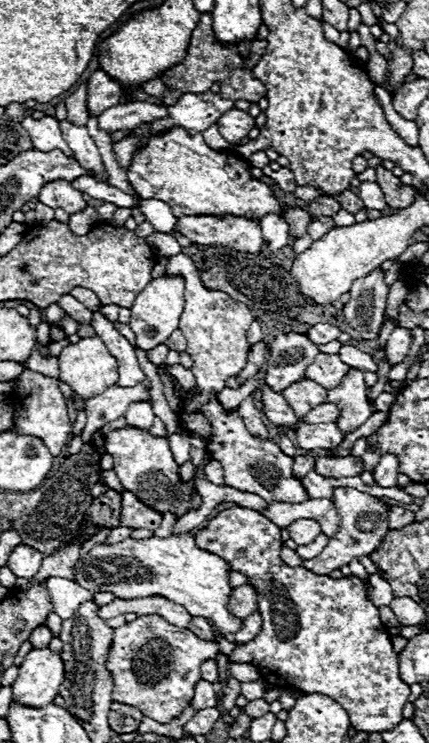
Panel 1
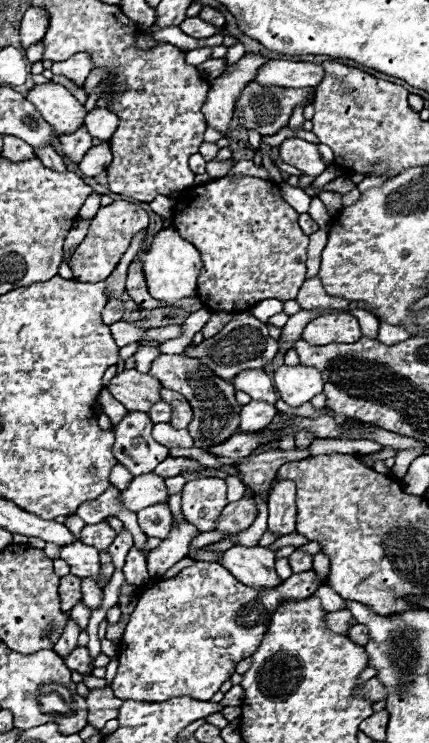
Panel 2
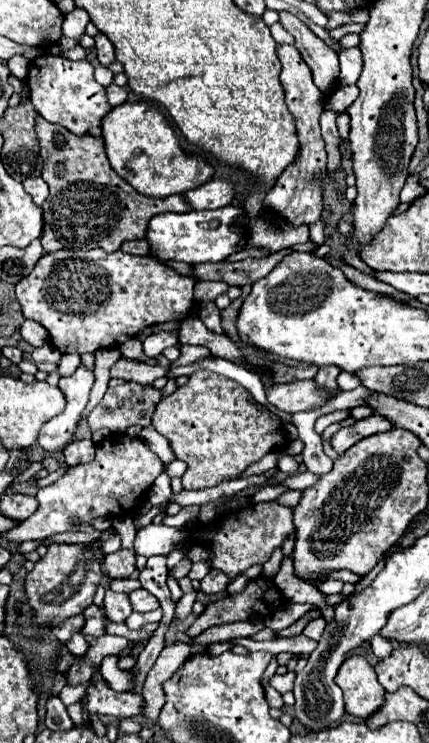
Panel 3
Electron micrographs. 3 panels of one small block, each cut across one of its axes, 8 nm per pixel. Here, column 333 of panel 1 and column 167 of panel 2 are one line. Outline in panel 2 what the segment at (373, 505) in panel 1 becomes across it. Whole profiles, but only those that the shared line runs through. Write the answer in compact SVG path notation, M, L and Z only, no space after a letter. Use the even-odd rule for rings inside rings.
M154 472L134 476L128 488L120 492L120 504L130 512L140 512L142 508L158 502L168 502L168 492L164 486L164 478ZM182 522L182 526L172 526L172 532L148 554L147 570L152 578L166 574L176 562L180 562L188 554L190 540L200 534L196 526L190 522Z

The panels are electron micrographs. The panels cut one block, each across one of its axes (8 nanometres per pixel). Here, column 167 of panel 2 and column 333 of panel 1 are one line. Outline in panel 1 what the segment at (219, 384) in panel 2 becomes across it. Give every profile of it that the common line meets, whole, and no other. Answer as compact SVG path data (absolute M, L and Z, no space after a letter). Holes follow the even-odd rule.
M318 354L316 360L306 368L304 380L314 380L330 390L340 384L340 380L346 376L348 370L350 366L346 366L338 358L338 354Z

